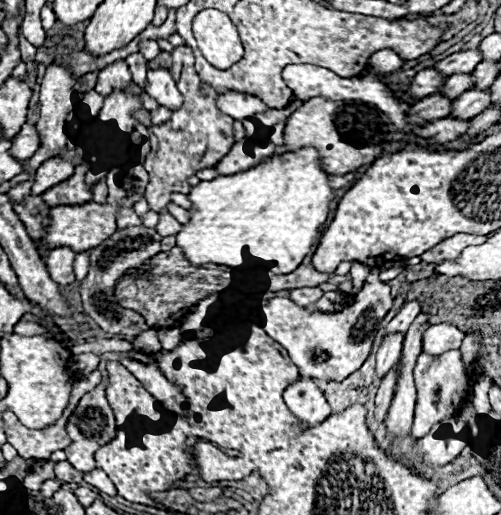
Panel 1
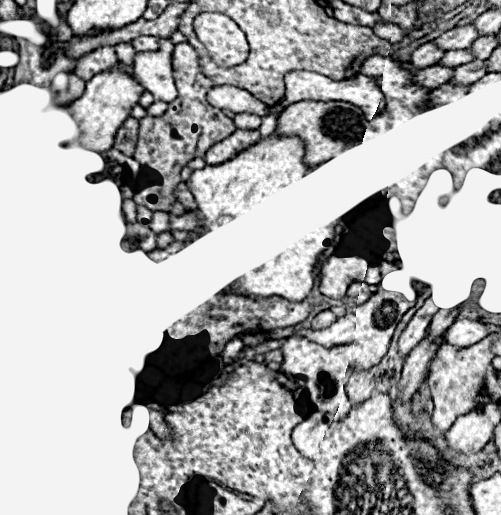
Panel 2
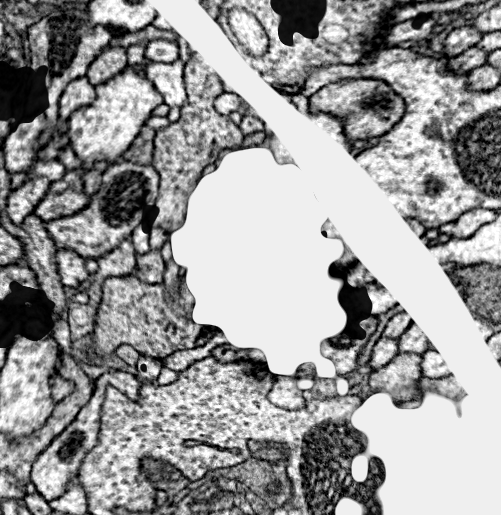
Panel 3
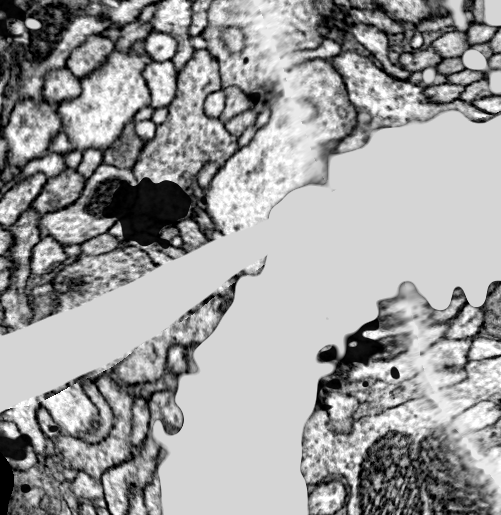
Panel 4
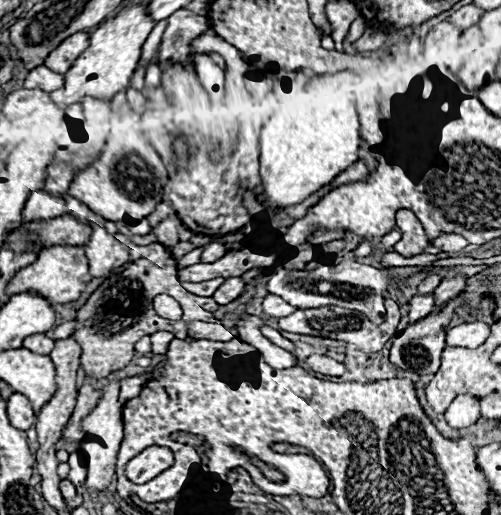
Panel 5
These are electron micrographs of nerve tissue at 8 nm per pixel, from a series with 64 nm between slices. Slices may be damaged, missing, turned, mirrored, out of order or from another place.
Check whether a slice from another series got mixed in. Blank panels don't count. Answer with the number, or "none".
none

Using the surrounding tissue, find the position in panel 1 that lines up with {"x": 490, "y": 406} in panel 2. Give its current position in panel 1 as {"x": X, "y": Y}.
{"x": 471, "y": 406}

